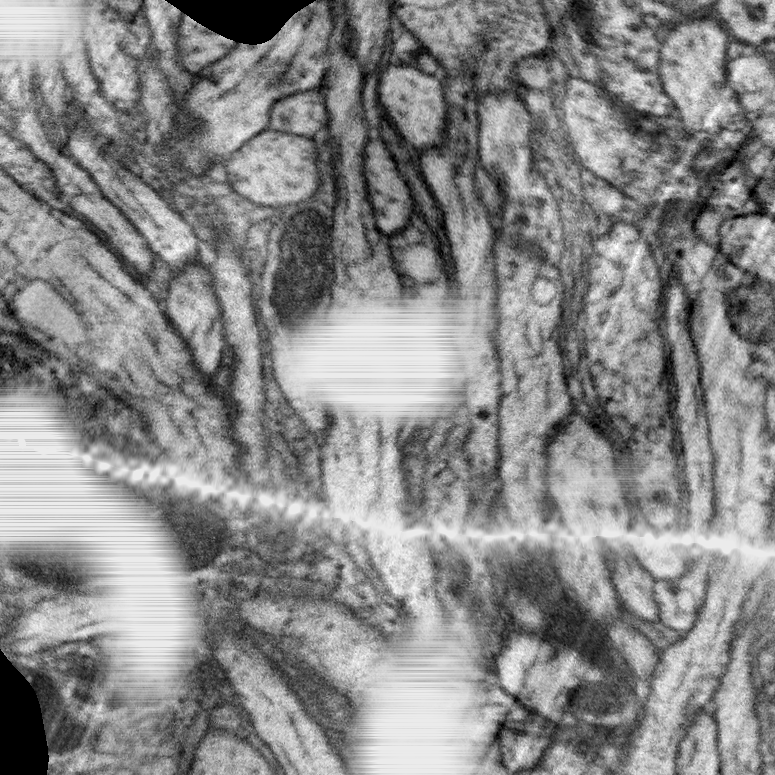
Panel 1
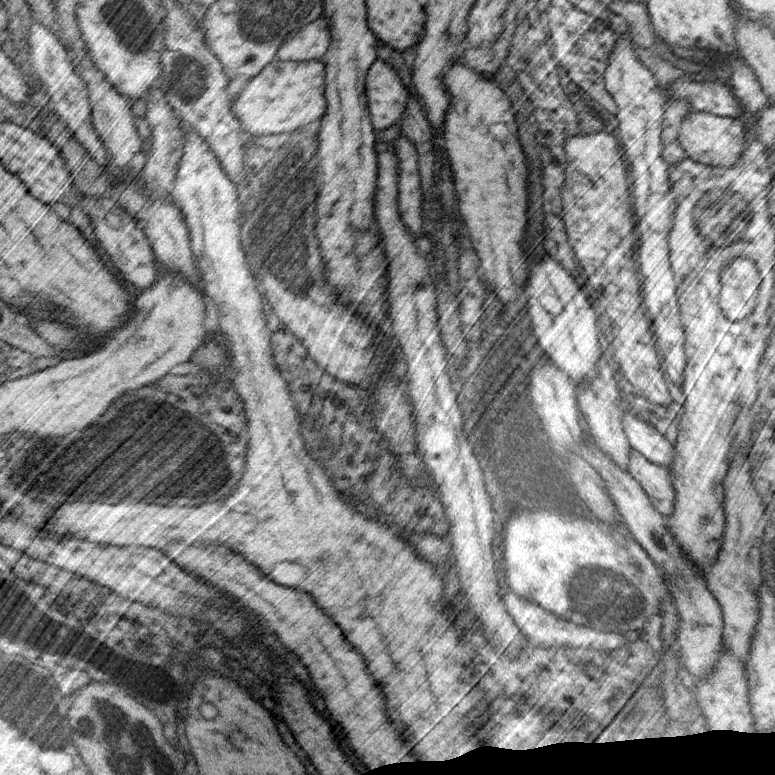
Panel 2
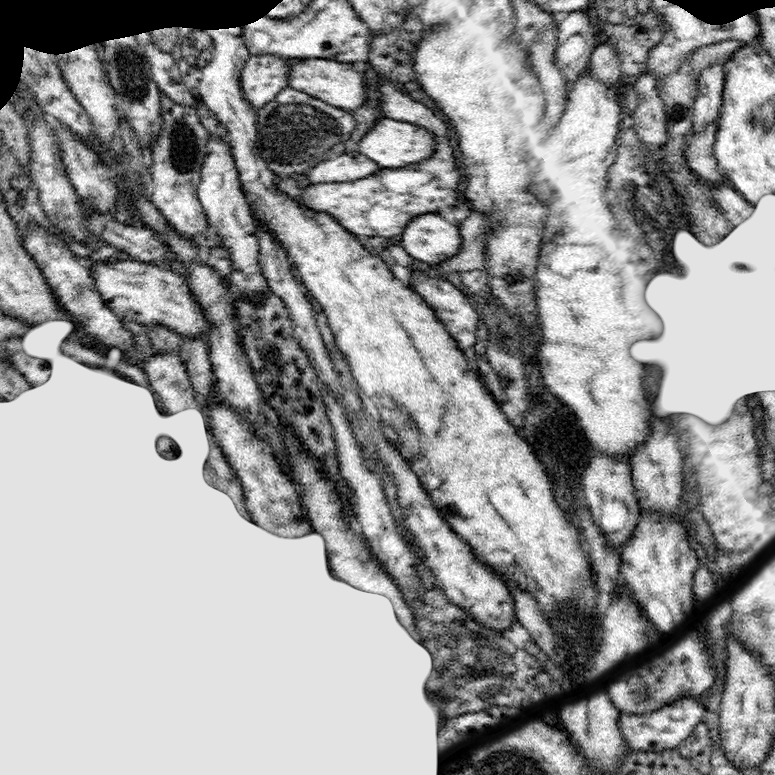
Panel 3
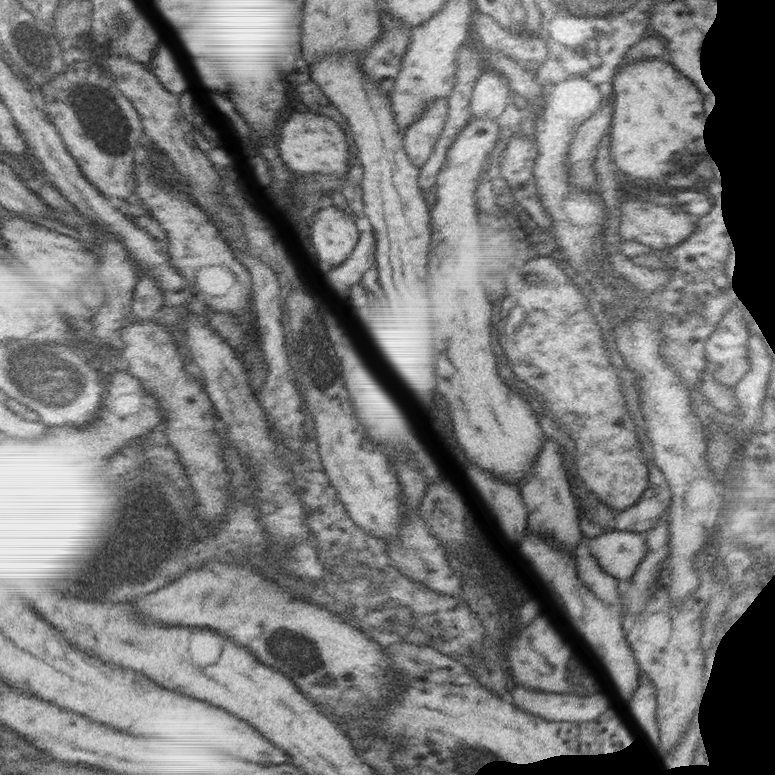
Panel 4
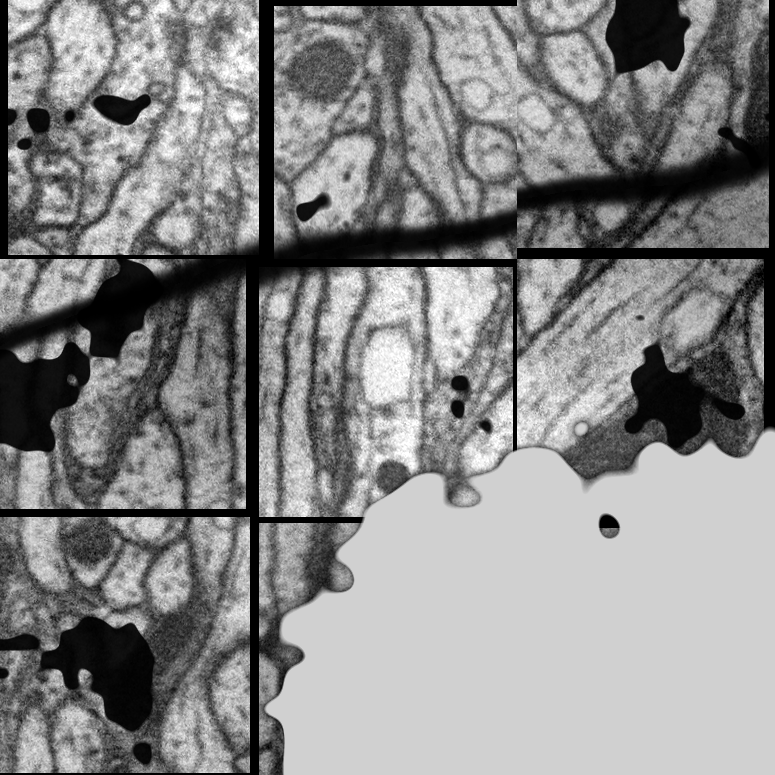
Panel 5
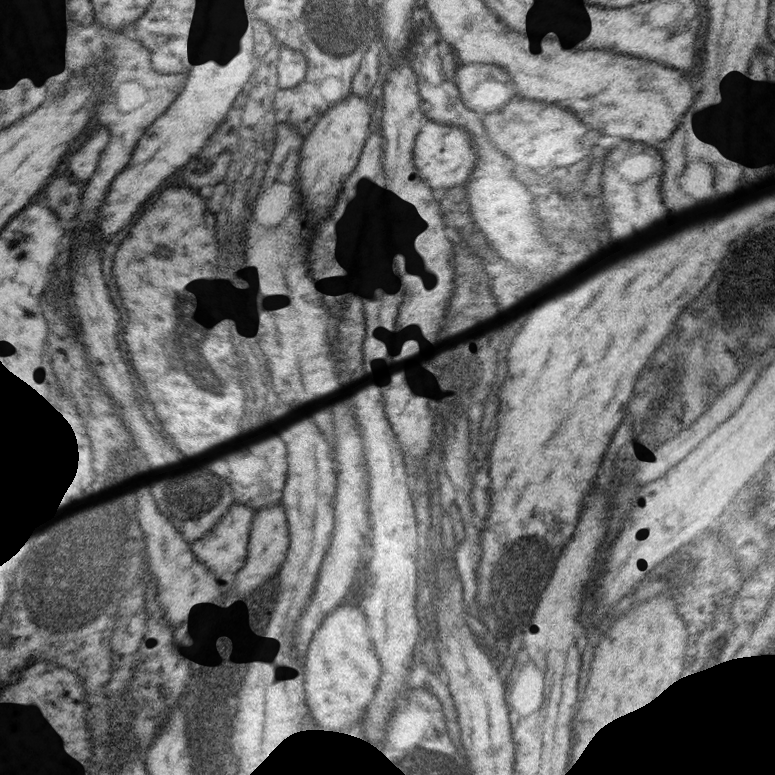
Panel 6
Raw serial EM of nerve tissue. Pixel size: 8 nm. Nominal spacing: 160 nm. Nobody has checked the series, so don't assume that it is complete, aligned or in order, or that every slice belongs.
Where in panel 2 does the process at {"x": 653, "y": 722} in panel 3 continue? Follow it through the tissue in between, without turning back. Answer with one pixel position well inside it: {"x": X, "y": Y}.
{"x": 539, "y": 627}

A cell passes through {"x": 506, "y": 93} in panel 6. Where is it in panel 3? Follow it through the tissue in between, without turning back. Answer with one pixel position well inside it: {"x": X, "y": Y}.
{"x": 354, "y": 165}

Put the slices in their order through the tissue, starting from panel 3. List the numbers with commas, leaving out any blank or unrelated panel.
3, 4, 2, 1, 5, 6

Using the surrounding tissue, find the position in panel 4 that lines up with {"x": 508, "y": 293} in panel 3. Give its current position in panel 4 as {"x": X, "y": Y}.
{"x": 396, "y": 287}

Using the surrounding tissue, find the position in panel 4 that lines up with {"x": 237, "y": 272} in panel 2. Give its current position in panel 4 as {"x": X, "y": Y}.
{"x": 264, "y": 346}

